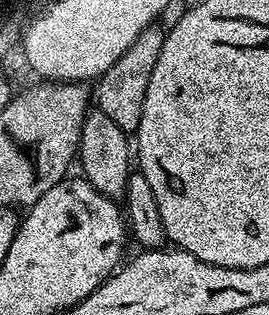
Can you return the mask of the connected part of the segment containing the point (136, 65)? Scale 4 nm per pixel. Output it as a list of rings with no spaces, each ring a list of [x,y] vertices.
[[[149,26],[130,42],[130,50],[110,66],[100,77],[94,88],[94,104],[102,114],[120,126],[127,134],[134,134],[142,118],[142,106],[146,98],[146,90],[150,86],[150,74],[154,74],[154,66],[158,66],[158,54],[162,54],[162,42],[165,38],[163,31],[159,32],[156,26]]]

